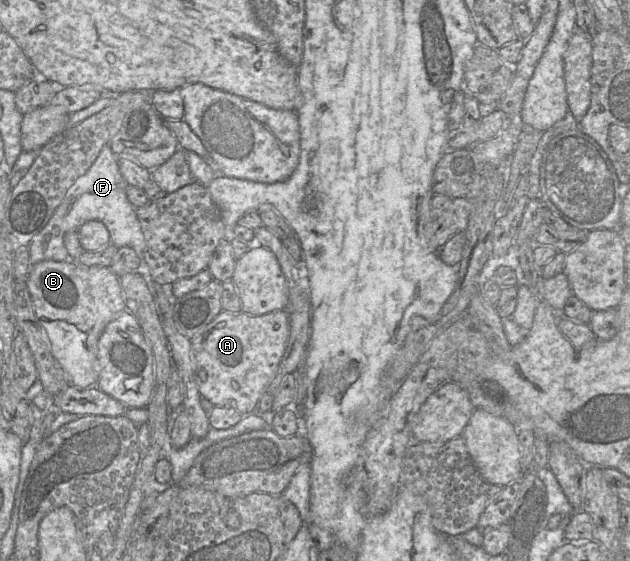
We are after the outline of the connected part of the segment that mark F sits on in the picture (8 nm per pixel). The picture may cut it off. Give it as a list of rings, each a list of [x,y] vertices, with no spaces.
[[[106,144],[88,171],[68,189],[49,222],[32,238],[28,245],[31,266],[45,260],[70,260],[64,245],[65,233],[78,231],[80,226],[87,221],[98,220],[107,227],[110,233],[110,241],[114,246],[117,248],[127,246],[134,249],[141,259],[136,272],[141,274],[145,281],[151,282],[149,267],[144,260],[144,234],[136,214],[136,208],[127,199],[126,188],[128,184],[120,174],[118,158],[119,156],[113,152],[110,145]]]

